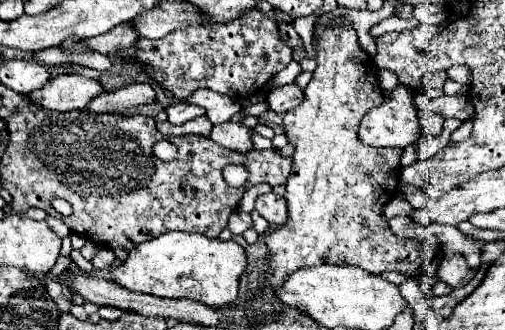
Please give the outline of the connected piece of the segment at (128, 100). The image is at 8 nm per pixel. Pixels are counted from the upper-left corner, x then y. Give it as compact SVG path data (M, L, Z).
M135 83L121 87L117 91L103 91L97 95L91 105L87 107L89 111L99 111L99 113L123 113L131 107L137 105L151 105L157 101L157 95L149 83Z

